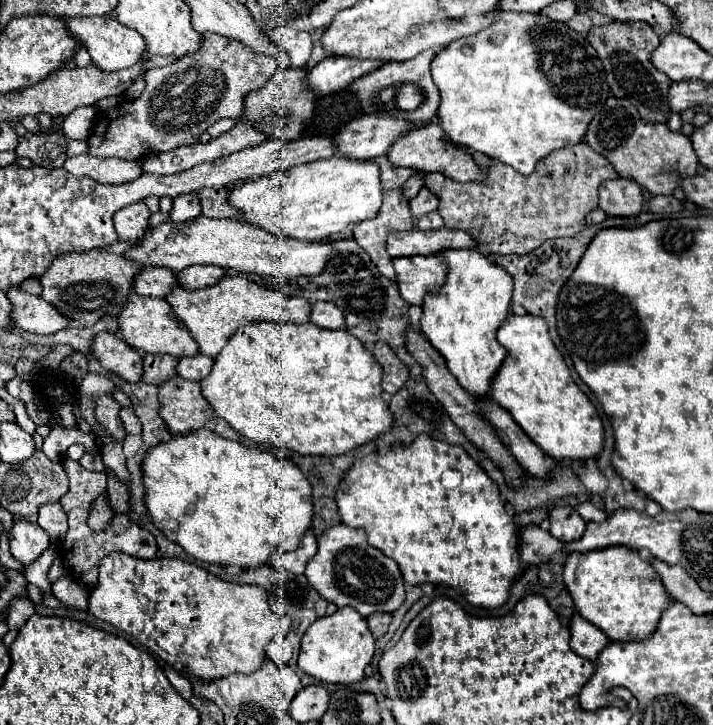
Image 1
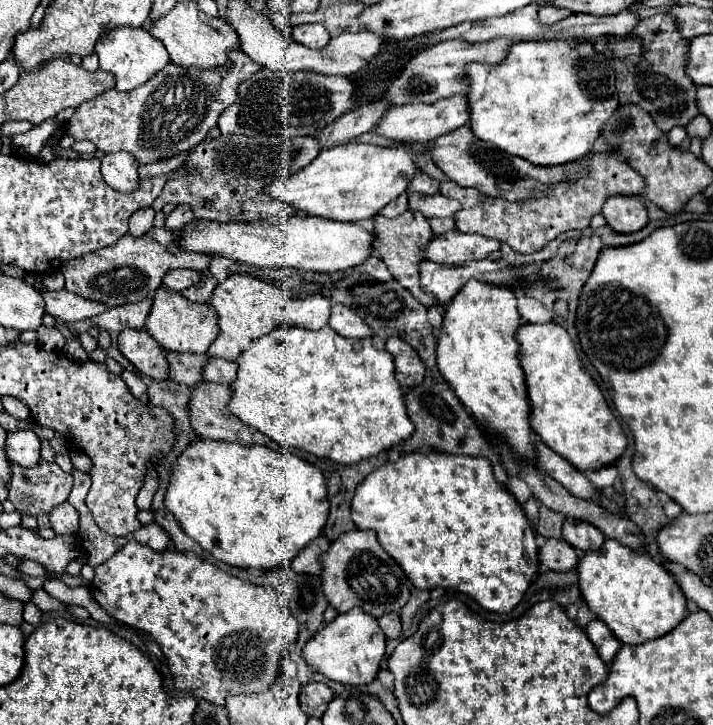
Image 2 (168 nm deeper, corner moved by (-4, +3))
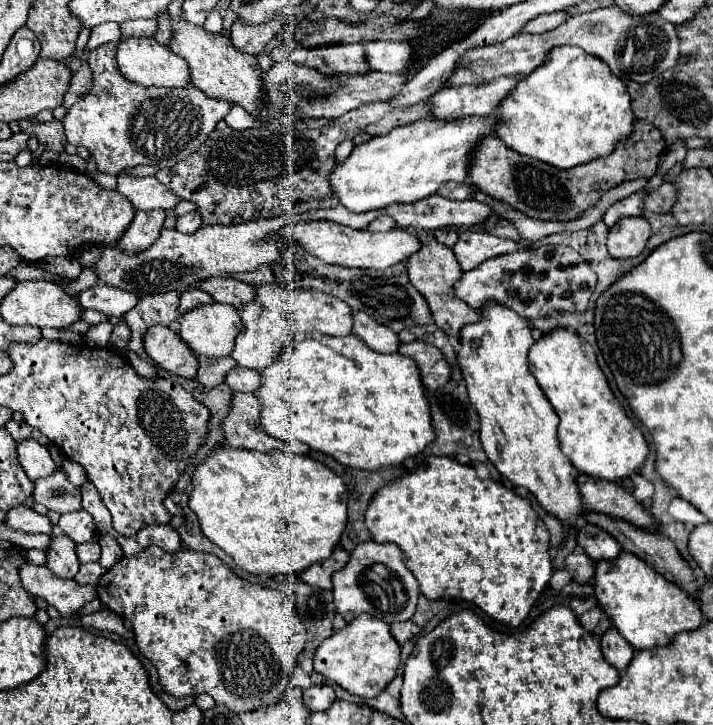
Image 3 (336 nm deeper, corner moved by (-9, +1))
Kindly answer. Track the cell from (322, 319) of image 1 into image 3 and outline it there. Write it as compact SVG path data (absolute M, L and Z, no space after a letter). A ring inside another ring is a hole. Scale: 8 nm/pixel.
M362 311L354 315L354 335L358 335L370 349L378 353L396 353L400 345L400 337L390 327L376 323Z

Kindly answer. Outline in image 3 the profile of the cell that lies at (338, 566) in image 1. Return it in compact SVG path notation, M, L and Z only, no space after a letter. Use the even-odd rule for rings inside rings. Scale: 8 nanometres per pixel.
M366 541L352 551L348 565L332 575L334 605L346 623L356 619L360 613L370 613L386 623L412 619L420 589L402 555L402 549L394 543Z

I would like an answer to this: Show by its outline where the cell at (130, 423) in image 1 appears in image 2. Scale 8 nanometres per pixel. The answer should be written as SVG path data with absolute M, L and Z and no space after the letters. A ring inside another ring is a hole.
M123 371L123 381L127 383L127 387L129 387L129 391L137 397L137 399L143 399L143 395L147 393L147 387L145 387L145 383L141 383L141 379L135 375L135 373L131 373L131 371Z

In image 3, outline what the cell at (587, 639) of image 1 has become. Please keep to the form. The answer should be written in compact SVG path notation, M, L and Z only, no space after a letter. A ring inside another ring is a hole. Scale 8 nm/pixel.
M614 627L608 629L600 637L600 645L602 645L602 653L604 653L606 661L610 661L610 665L614 665L620 671L624 671L626 665L630 665L634 653L636 653L636 649Z

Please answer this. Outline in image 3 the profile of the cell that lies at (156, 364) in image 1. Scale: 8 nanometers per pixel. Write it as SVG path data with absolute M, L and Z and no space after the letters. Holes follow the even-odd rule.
M198 357L200 361L200 369L198 369L198 381L204 387L216 387L222 385L228 371L232 371L234 367L238 367L238 363L232 357L218 357L218 359L210 359L210 357Z

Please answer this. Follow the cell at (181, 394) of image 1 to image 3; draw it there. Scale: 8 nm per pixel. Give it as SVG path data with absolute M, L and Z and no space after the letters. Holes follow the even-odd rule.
M234 393L234 405L230 407L230 417L222 425L226 433L226 443L234 449L250 449L268 453L272 449L282 449L288 453L310 453L304 443L288 443L270 437L260 425L262 403L254 393Z

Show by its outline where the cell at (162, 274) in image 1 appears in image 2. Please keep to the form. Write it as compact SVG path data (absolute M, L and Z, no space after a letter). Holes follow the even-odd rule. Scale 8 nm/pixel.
M173 269L163 277L163 285L173 289L173 291L183 291L195 283L199 283L199 275L193 269Z

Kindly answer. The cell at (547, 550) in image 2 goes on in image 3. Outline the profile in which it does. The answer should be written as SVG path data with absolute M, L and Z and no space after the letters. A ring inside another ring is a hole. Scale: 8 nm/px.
M578 551L578 553L572 553L566 557L566 571L572 575L572 579L576 583L590 583L592 577L594 577L594 569L596 569L596 563L594 559L590 559L586 553Z

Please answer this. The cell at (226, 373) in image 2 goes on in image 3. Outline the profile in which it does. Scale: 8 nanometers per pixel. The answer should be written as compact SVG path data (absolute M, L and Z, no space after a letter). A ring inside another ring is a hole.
M236 367L236 369L232 369L228 373L226 383L236 393L256 393L258 387L262 385L262 375L258 371L254 371L254 369Z

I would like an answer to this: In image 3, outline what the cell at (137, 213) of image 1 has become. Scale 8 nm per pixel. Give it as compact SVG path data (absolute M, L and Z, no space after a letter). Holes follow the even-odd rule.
M162 209L136 211L128 229L120 235L120 239L114 243L114 247L122 249L126 253L146 251L160 235L164 219L166 219L166 213Z

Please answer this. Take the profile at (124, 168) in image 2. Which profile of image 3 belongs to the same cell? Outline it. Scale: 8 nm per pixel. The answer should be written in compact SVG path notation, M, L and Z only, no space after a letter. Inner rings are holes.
M120 173L118 175L118 193L124 195L136 209L146 209L146 211L148 209L174 209L182 201L176 193L172 193L168 187L164 187L156 177L136 179L136 177L128 177L128 175Z

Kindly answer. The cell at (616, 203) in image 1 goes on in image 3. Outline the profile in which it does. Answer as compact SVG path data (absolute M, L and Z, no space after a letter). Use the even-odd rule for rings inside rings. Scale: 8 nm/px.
M626 217L610 229L608 251L614 259L638 257L646 249L650 235L650 223L644 217Z

